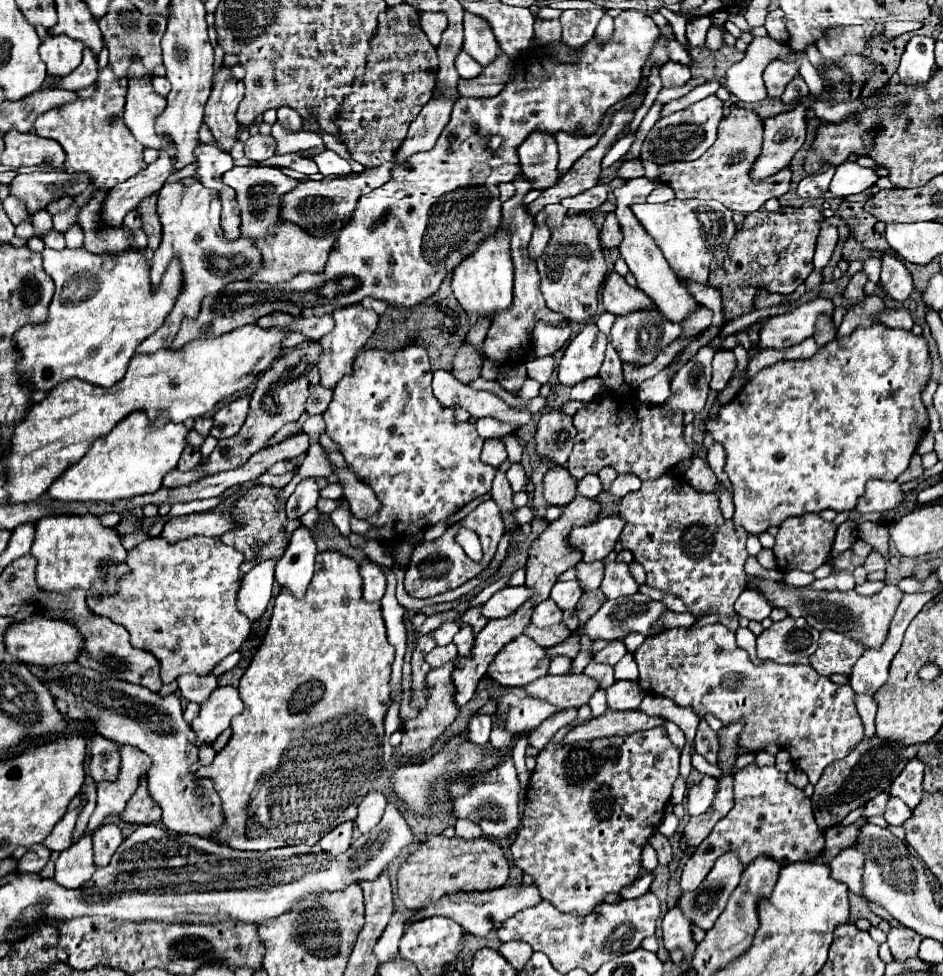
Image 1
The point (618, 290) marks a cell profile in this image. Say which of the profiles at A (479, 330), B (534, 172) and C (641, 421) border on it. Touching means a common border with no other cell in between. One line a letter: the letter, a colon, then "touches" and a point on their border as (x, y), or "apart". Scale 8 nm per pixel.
A: apart
B: apart
C: apart

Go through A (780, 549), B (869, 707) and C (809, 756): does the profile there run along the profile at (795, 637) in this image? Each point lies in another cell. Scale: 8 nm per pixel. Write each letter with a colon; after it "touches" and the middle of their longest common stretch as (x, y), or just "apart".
A: apart
B: apart
C: touches (779, 662)

